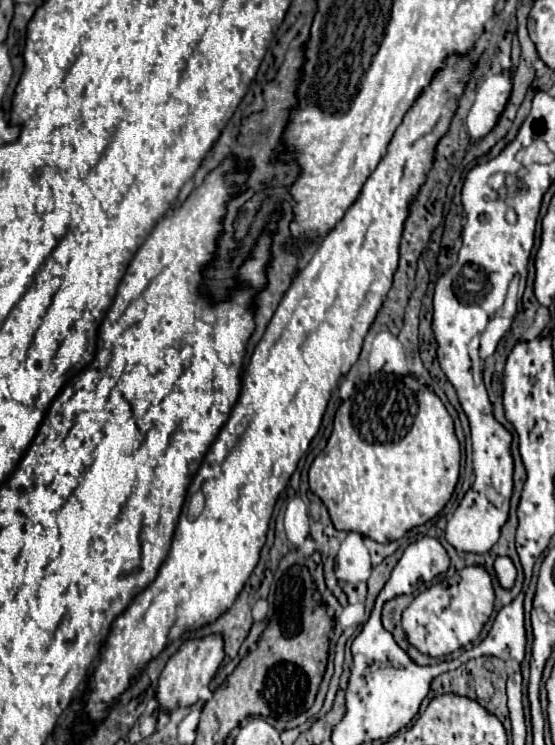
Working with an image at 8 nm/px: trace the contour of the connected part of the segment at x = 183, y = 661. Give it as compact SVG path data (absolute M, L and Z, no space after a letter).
M207 636L201 640L187 640L167 662L159 676L157 684L157 704L159 710L175 710L181 706L193 706L199 700L199 690L207 686L217 672L223 660L223 638L221 636Z

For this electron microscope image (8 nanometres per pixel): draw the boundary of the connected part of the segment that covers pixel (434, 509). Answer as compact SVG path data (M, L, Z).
M379 372L379 374L371 374L367 380L357 382L355 392L339 406L339 410L335 414L335 420L333 420L333 432L327 440L327 446L321 450L321 454L313 460L313 464L309 468L309 490L315 496L319 496L321 502L327 506L329 516L333 520L333 526L337 530L345 530L345 532L355 530L355 532L361 532L363 536L367 536L375 542L391 542L391 540L403 538L411 528L421 526L427 520L435 518L445 508L445 504L449 502L449 498L455 490L457 478L459 478L459 460L461 460L461 448L459 448L455 430L453 430L453 418L445 410L439 396L435 392L431 392L427 386L419 384L411 376L395 376L395 374Z

